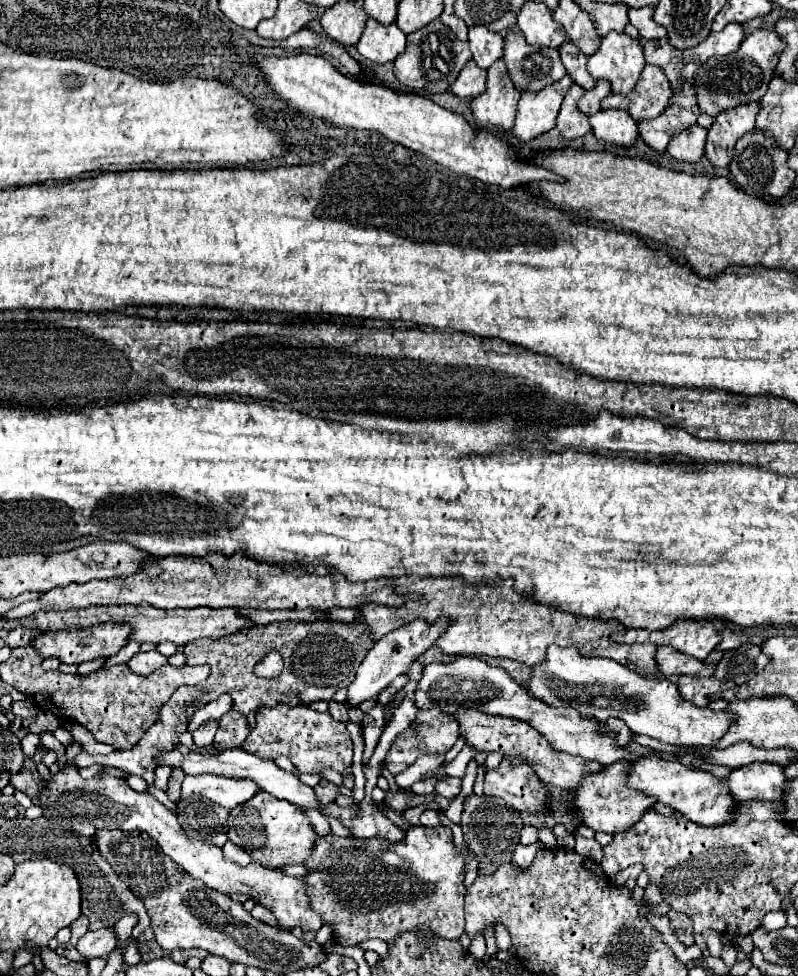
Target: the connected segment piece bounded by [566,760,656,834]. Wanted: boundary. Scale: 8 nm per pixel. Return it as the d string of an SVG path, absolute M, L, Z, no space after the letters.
M618 760L612 762L610 766L604 766L600 772L590 772L588 776L584 776L584 782L580 782L576 790L570 790L566 794L566 802L572 804L568 810L568 818L578 820L582 826L588 826L596 832L616 834L628 830L634 822L640 820L640 816L648 808L656 804L656 800L644 796L642 792L634 792L626 788L626 772L628 772L628 762Z

